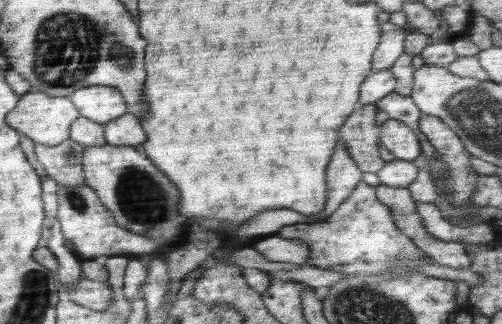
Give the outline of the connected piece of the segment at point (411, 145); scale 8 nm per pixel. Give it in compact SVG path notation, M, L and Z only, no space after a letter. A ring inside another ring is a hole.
M388 119L380 125L379 132L380 144L397 159L413 161L422 153L414 129L401 121Z

